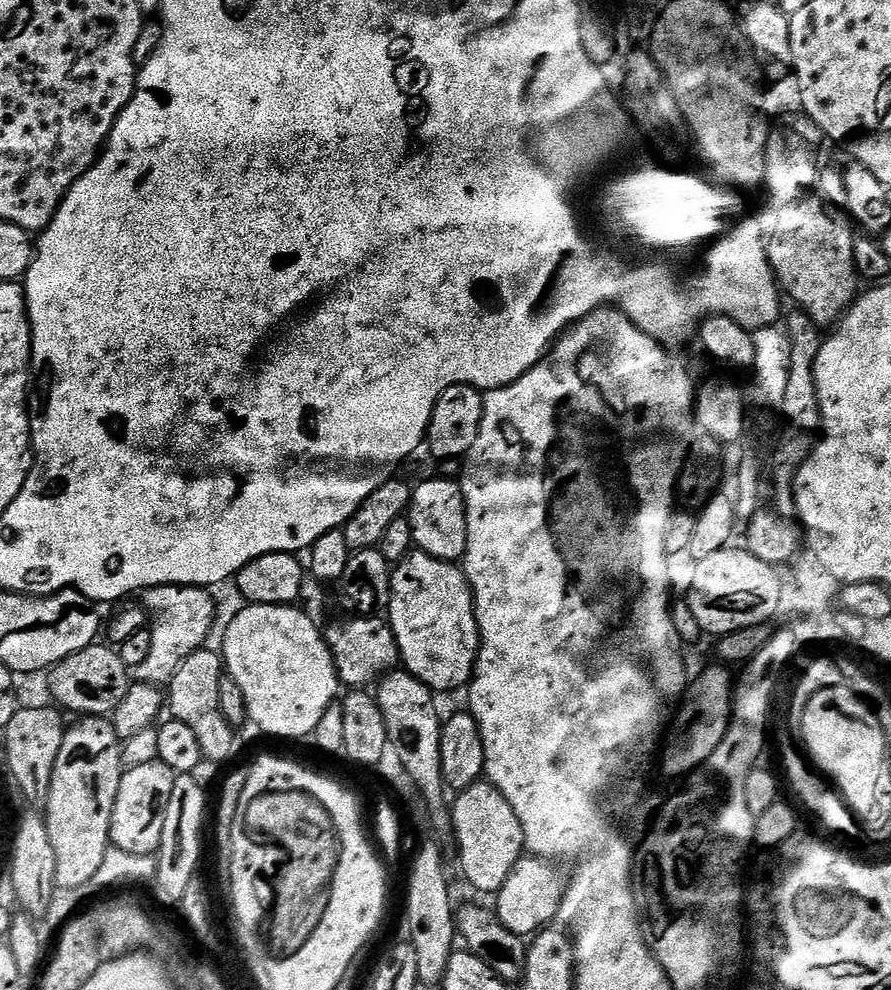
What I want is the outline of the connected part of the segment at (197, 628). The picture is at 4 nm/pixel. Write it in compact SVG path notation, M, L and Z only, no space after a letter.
M162 584L143 593L142 604L151 617L152 637L146 662L134 670L135 679L139 683L167 685L178 666L182 666L190 654L201 651L207 645L204 643L212 632L212 615L216 612L216 604L210 593L208 588L182 588L179 584Z

